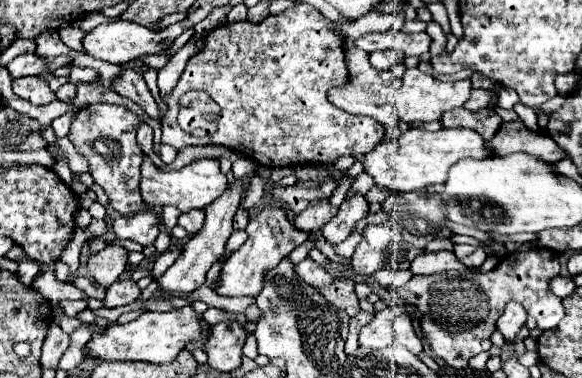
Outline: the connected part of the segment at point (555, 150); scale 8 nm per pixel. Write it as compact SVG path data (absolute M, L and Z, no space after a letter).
M522 120L502 124L496 136L486 142L494 156L506 156L512 152L526 152L530 156L538 156L546 162L558 162L566 156L566 152L546 134L528 130Z

